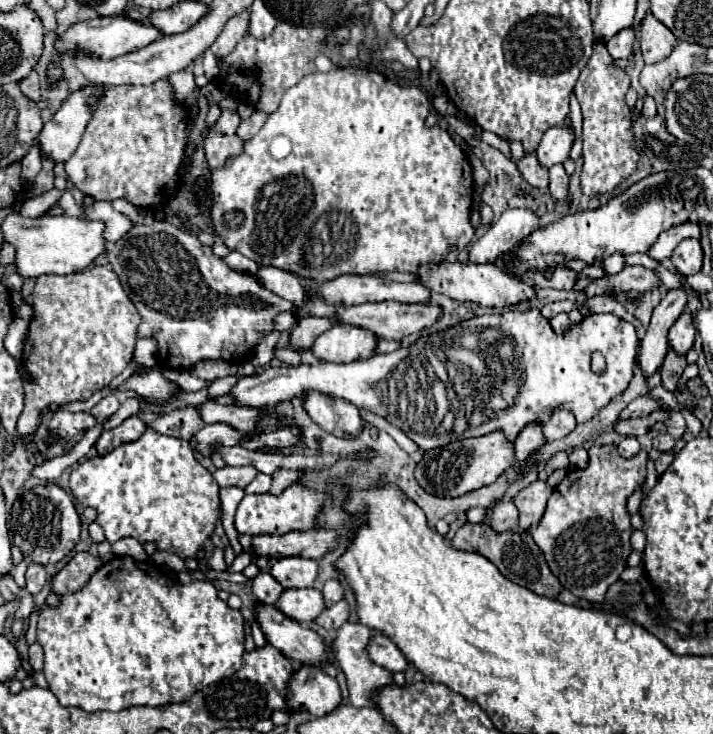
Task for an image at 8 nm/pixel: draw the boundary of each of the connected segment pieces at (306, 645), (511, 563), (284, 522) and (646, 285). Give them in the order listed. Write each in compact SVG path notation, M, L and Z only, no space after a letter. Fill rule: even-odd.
M255 602L255 618L267 638L277 650L299 664L317 664L327 660L321 636L297 620L285 616L279 608Z
M467 522L467 524L463 524L457 530L457 534L453 536L451 544L457 550L467 550L467 552L479 552L479 554L483 554L485 558L489 558L501 570L501 574L505 574L509 580L513 580L519 586L525 586L525 588L533 590L535 594L541 594L541 596L547 596L547 598L557 598L557 594L561 590L561 584L551 574L541 548L533 542L531 534L527 534L527 532L513 532L513 530L495 532L485 522L481 522L481 524Z
M299 484L289 486L279 496L273 496L269 492L265 494L245 494L245 498L237 506L235 514L235 528L239 534L271 534L281 536L293 530L309 530L315 524L315 514L321 506L329 504L331 498L323 492L315 492L309 488L303 488Z
M625 266L617 274L605 274L603 278L597 278L589 286L585 286L583 296L595 296L603 292L645 292L653 290L659 284L659 276L643 266Z

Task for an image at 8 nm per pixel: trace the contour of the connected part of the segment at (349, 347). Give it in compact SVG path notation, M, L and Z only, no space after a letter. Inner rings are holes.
M335 324L325 330L313 344L311 352L325 362L353 362L369 358L375 352L377 336L349 324Z

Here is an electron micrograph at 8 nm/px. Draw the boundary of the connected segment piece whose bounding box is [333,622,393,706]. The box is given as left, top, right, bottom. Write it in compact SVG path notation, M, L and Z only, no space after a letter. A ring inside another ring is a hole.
M345 622L333 638L333 650L335 650L337 662L347 676L349 704L351 706L373 706L373 700L371 700L373 690L377 690L377 686L385 686L385 682L393 682L391 672L387 672L385 668L369 662L369 656L365 654L365 646L369 644L369 638L371 638L371 630L363 624L359 624L359 622L355 622L355 624Z

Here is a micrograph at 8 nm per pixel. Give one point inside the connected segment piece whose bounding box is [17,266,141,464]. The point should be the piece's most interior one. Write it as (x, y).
(84, 327)

